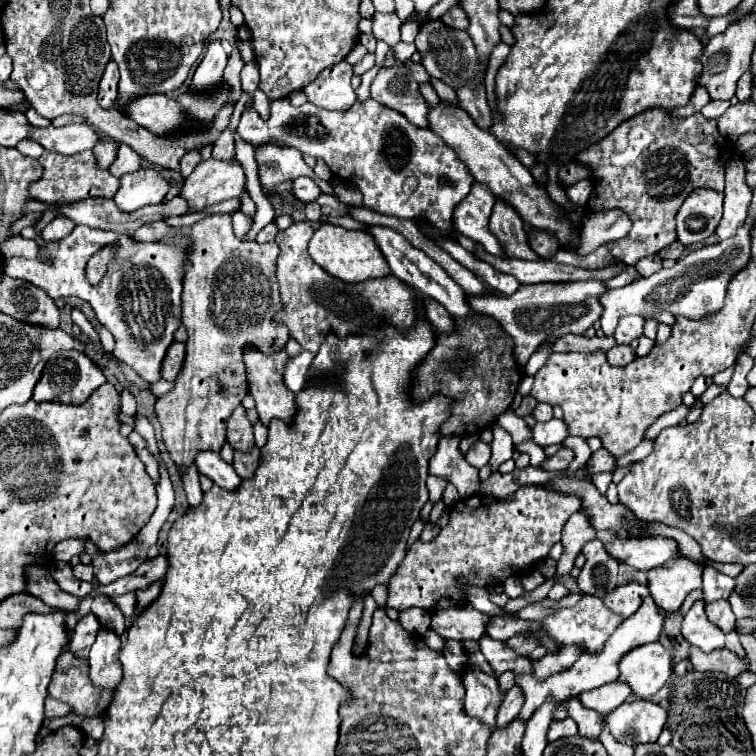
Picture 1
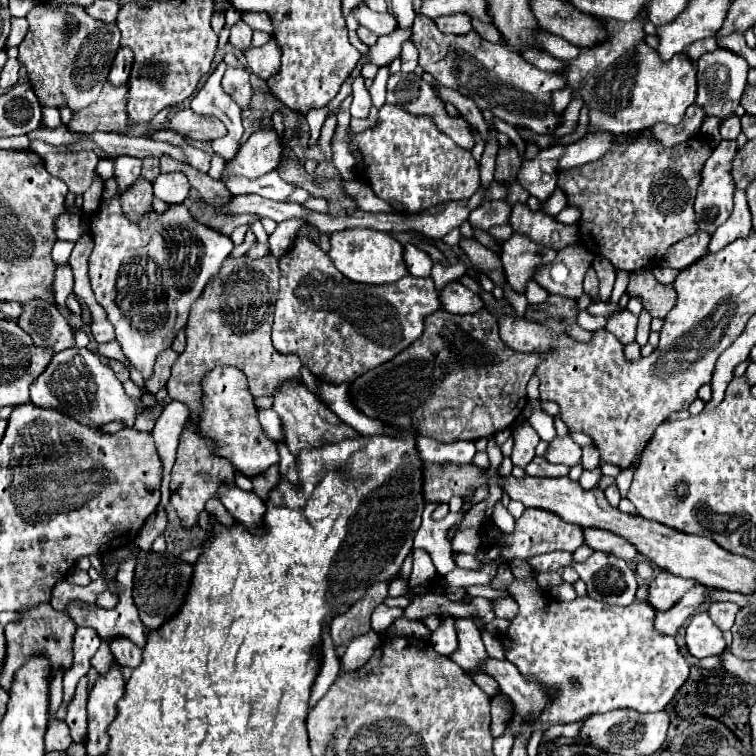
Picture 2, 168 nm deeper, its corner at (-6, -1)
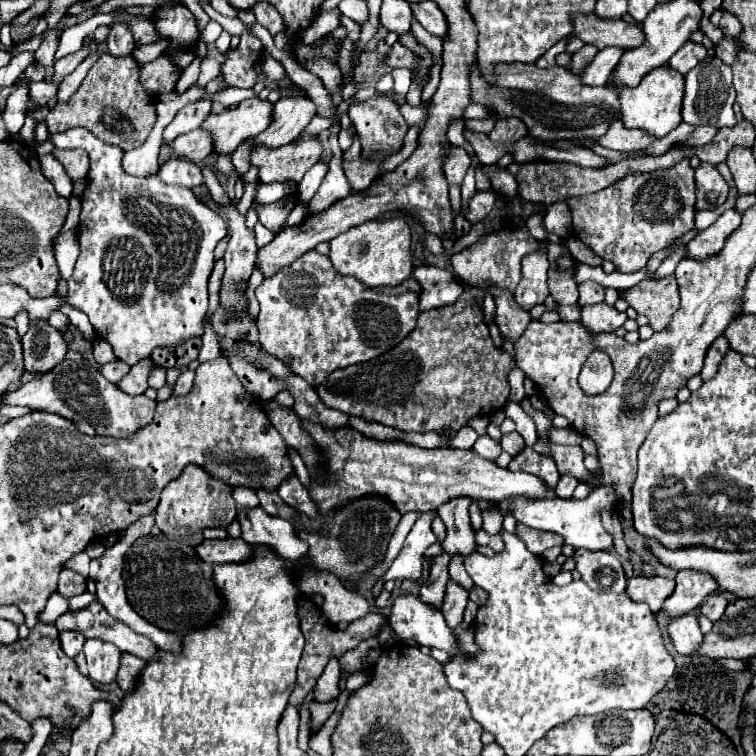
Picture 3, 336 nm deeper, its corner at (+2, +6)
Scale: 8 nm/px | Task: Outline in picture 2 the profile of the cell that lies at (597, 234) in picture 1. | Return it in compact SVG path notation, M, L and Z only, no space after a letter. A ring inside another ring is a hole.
M590 268L586 272L586 278L584 278L584 292L590 296L592 302L600 302L600 294L598 294L598 276L596 272Z

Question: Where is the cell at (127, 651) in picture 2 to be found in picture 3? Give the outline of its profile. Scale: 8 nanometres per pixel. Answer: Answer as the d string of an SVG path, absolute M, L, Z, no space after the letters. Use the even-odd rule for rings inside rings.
M128 653L122 655L122 659L120 659L120 673L116 677L116 683L122 687L122 691L132 689L132 681L136 679L136 675L140 673L142 667L144 667L142 659L138 659L134 655L128 655Z

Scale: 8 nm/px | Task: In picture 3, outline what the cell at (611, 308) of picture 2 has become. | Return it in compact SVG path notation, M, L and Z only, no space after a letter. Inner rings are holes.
M570 305L570 307L560 307L558 313L560 313L560 319L562 321L578 321L580 319L580 305Z

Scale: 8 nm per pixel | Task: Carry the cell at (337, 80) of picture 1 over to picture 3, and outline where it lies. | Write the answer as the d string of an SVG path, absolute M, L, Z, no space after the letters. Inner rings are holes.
M392 99L356 101L348 109L348 117L360 135L362 157L368 159L374 151L384 151L386 155L400 151L408 125Z

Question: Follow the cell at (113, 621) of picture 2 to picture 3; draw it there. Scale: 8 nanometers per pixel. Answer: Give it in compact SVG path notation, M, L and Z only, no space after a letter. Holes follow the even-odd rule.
M90 603L86 609L68 611L56 621L58 631L78 631L86 639L102 639L116 645L120 651L132 653L144 661L150 661L156 655L156 645L134 633L122 621L116 621L100 603Z

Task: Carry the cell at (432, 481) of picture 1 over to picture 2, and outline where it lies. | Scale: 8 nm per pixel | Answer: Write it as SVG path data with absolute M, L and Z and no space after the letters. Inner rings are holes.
M426 504L424 514L422 514L422 526L414 536L414 548L426 550L432 556L438 574L446 576L452 568L456 568L456 564L452 560L452 548L450 548L450 540L448 540L448 530L462 516L460 514L450 514L446 518L442 518L440 522L434 522L430 518L434 508L436 508L436 504Z

